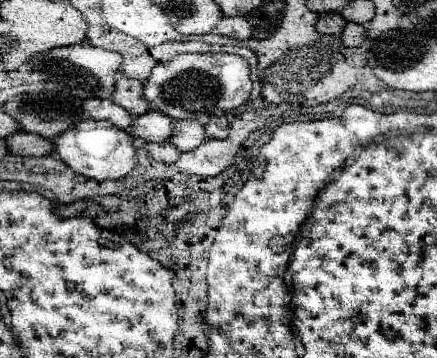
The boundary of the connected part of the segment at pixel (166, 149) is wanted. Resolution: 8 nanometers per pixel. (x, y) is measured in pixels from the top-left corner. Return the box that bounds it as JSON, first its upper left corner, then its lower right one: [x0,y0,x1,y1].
[145,142,179,164]

